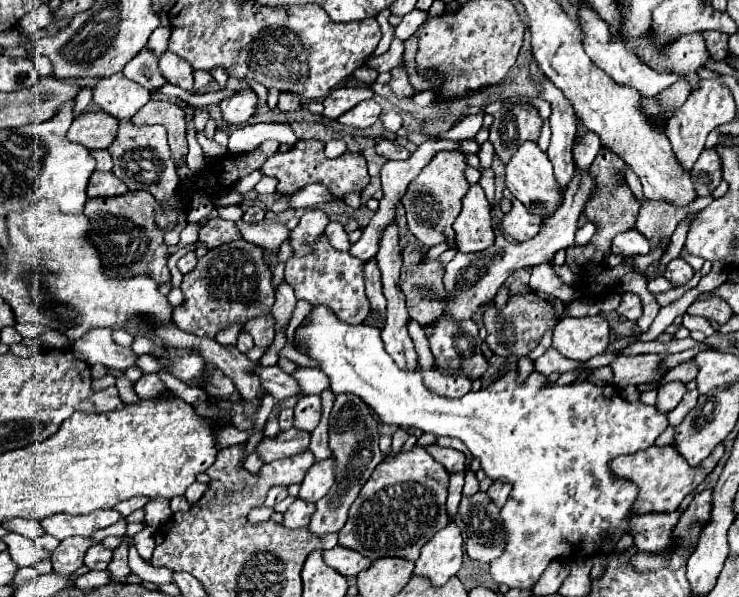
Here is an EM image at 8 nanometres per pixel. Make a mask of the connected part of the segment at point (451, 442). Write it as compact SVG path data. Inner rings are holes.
M438 438L434 444L436 444L436 446L442 446L442 448L456 448L456 450L463 452L466 456L465 469L470 466L470 463L474 458L472 454L470 454L468 448L466 448L466 446L464 446L460 440L456 440L456 438Z

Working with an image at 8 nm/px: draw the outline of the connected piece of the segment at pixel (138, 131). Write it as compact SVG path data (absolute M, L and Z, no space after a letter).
M120 120L118 126L118 138L110 144L110 154L114 158L112 172L126 182L128 190L146 190L150 192L158 202L166 202L176 196L180 182L176 176L176 164L168 148L166 140L166 128L164 126L134 126L130 120Z

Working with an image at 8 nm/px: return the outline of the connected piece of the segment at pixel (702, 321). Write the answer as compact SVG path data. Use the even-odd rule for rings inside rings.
M684 314L684 320L682 320L682 326L686 326L690 332L692 330L700 330L704 332L706 336L712 336L714 334L714 328L710 326L710 322L702 316L690 316L690 314Z

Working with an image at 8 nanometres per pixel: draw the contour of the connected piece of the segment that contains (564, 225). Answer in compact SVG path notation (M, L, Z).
M476 154L465 155L467 164L481 173L479 184L482 186L492 209L492 227L496 233L496 242L490 248L486 248L484 252L472 252L472 254L458 252L450 260L450 264L444 268L444 290L448 292L448 300L444 300L446 308L444 308L442 316L450 316L450 318L454 318L454 322L470 320L476 314L476 310L480 310L480 306L484 306L486 302L490 302L496 296L496 292L504 284L504 280L512 272L516 272L518 268L522 268L522 266L536 266L536 264L542 264L542 262L552 262L554 254L560 248L572 246L574 244L574 232L578 228L578 216L580 216L580 212L582 212L582 208L584 208L584 204L590 198L590 192L594 188L592 176L590 174L580 176L580 172L576 170L576 176L570 182L570 186L568 186L568 190L564 194L564 202L560 204L556 214L552 214L548 218L548 222L542 224L542 230L534 238L530 238L528 242L522 242L522 244L512 244L512 242L508 242L502 236L502 232L497 228L498 219L494 213L495 175L493 170L491 168L482 168Z

